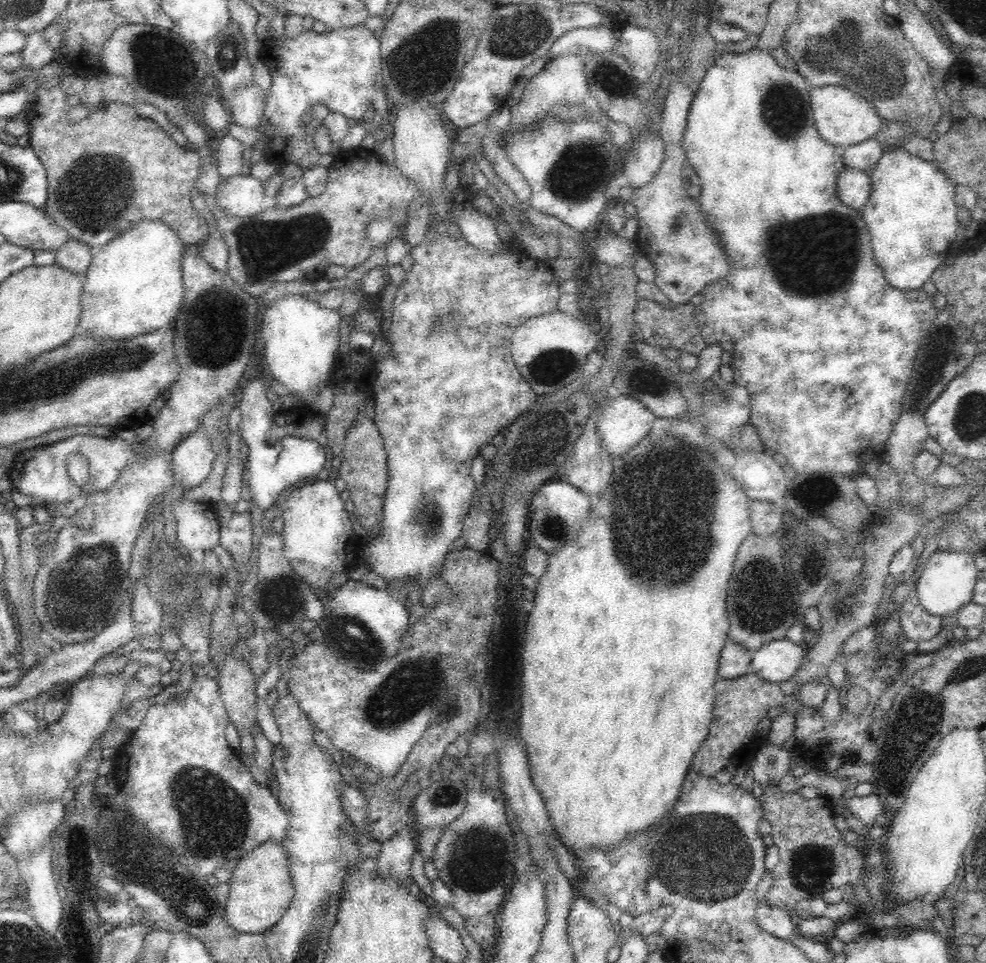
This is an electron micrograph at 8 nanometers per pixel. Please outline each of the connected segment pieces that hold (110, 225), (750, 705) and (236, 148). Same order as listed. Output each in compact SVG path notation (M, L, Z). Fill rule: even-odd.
M58 86L43 87L26 110L30 146L48 174L49 196L43 212L60 224L72 240L91 248L105 246L145 221L166 224L184 245L200 242L208 234L208 221L196 213L191 203L192 191L203 172L203 159L197 150L178 147L174 138L152 119L140 116L133 106L122 102L106 103L98 109L91 109L85 119L70 122L66 119L71 107L67 99L68 94Z
M753 673L732 679L718 677L714 684L714 691L713 719L709 732L702 746L696 751L691 765L692 770L713 778L726 766L737 760L737 753L741 749L760 748L763 740L757 735L756 726L761 718L767 716L771 708L783 705L785 696L779 684L771 683Z
M229 133L222 137L218 150L212 154L212 160L222 180L241 175L241 169L246 164L246 161L243 160L243 149L244 145L240 140Z

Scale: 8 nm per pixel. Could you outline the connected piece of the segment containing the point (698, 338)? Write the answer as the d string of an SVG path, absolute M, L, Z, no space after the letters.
M638 299L635 308L635 321L638 323L643 334L643 341L655 346L665 348L676 348L697 355L706 348L706 341L698 330L695 312L697 308L690 302L686 304L675 304L673 308L654 302L652 299Z

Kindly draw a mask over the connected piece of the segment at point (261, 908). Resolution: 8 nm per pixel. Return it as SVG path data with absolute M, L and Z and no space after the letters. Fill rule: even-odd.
M264 842L230 865L229 893L224 905L227 923L238 932L260 933L272 928L288 910L295 893L286 851L280 842Z

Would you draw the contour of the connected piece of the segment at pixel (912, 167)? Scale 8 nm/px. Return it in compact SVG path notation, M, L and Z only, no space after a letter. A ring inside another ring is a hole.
M888 152L879 159L870 172L872 191L862 206L862 218L871 236L871 249L884 279L890 287L898 290L916 290L930 280L951 251L958 232L955 185L939 170L935 163L910 156L908 152Z

